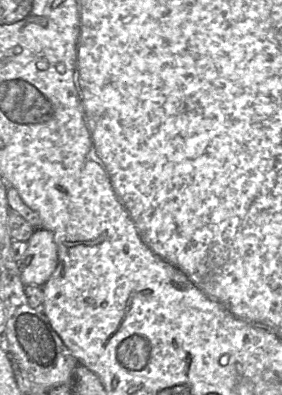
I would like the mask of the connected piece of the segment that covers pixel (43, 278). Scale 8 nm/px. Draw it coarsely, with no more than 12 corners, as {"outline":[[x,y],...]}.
{"outline":[[51,231],[33,233],[19,262],[24,286],[43,287],[58,264]]}

